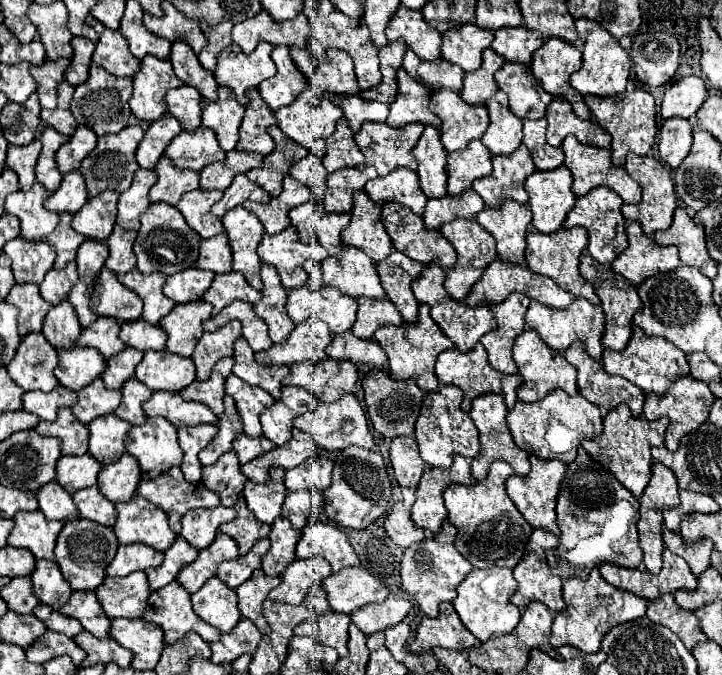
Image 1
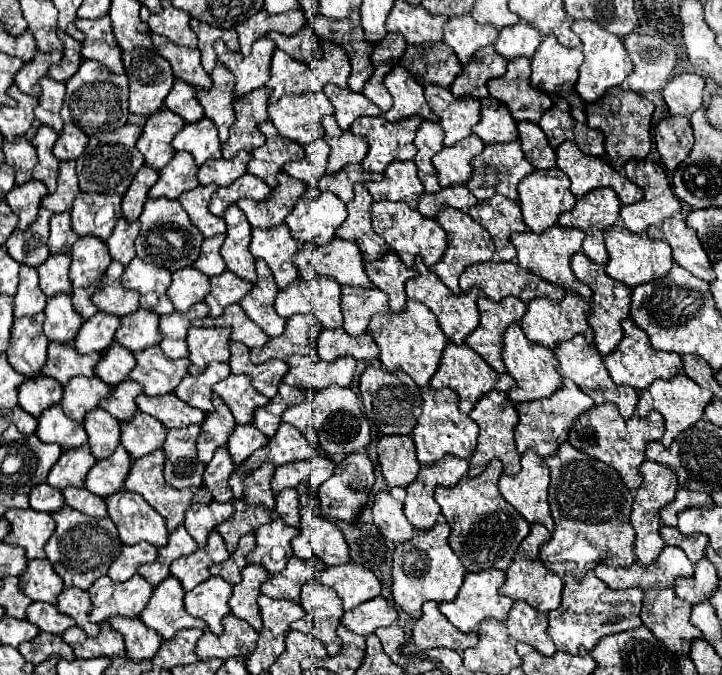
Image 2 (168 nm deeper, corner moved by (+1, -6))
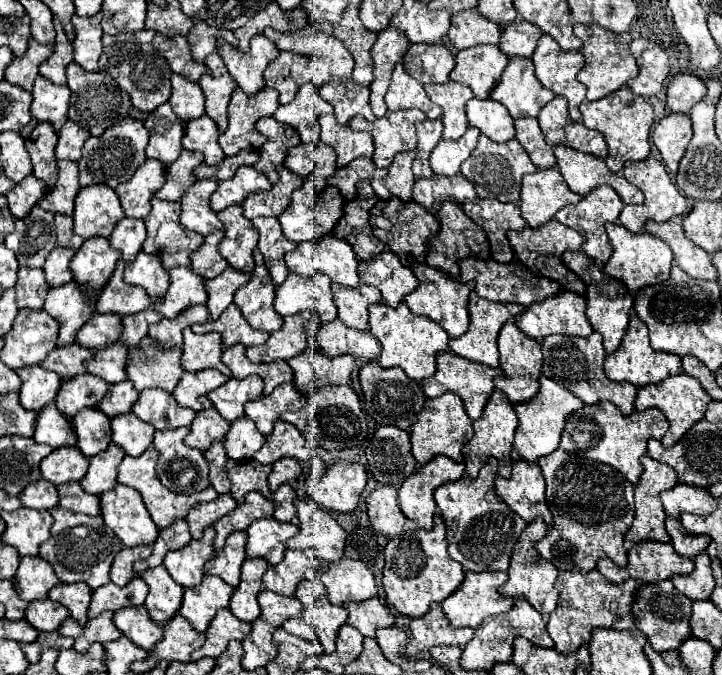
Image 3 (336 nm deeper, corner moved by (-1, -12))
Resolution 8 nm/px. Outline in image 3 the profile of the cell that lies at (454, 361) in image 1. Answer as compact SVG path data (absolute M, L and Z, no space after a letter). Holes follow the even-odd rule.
M440 352L440 356L436 356L436 374L422 380L422 390L428 398L436 398L436 396L442 396L444 392L454 392L462 398L464 402L464 408L468 412L468 416L472 420L476 420L486 402L488 402L488 396L492 394L494 390L494 379L499 376L503 376L503 372L500 368L492 368L484 366L484 364L478 364L478 362L472 362L472 360L466 360L462 356L456 356L454 352Z

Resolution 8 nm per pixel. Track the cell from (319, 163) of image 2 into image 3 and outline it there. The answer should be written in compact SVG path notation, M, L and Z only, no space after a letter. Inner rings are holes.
M300 142L298 146L288 150L288 156L284 160L284 166L304 180L312 172L320 172L324 178L332 176L336 172L336 156L334 150L328 148L324 142L318 144L304 144Z

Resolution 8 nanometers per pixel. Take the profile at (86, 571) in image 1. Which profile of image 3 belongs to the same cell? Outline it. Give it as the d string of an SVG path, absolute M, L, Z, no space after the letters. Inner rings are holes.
M60 506L50 510L54 524L52 524L52 536L44 544L40 544L38 556L52 564L56 576L60 582L72 584L84 580L90 584L90 588L98 588L110 580L110 564L116 556L116 552L122 550L120 540L116 540L114 532L110 532L100 516L86 516L86 514L74 514L70 510L64 510Z

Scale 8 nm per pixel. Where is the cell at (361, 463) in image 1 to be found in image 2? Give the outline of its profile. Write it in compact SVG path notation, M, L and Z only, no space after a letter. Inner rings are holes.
M356 452L346 456L336 468L334 474L318 488L318 498L320 498L320 510L324 516L334 518L334 520L344 520L350 522L354 520L360 510L368 504L368 496L374 488L376 476L374 476L374 466L368 458L366 452Z

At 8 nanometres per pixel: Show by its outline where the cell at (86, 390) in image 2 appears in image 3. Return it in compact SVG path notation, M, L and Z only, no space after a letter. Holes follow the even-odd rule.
M84 372L80 376L74 376L72 380L64 380L54 402L64 416L72 418L78 410L96 406L106 390L108 384L104 380Z

